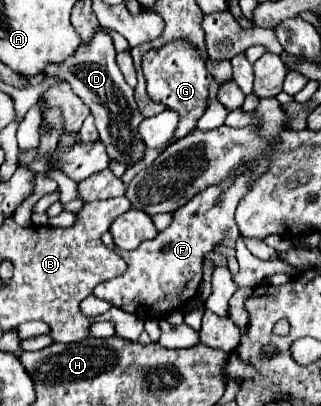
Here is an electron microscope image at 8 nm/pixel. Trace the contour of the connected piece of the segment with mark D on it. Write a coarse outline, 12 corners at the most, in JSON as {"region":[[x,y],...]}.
{"region":[[107,34],[49,62],[87,102],[109,158],[133,164],[145,150],[143,116]]}

